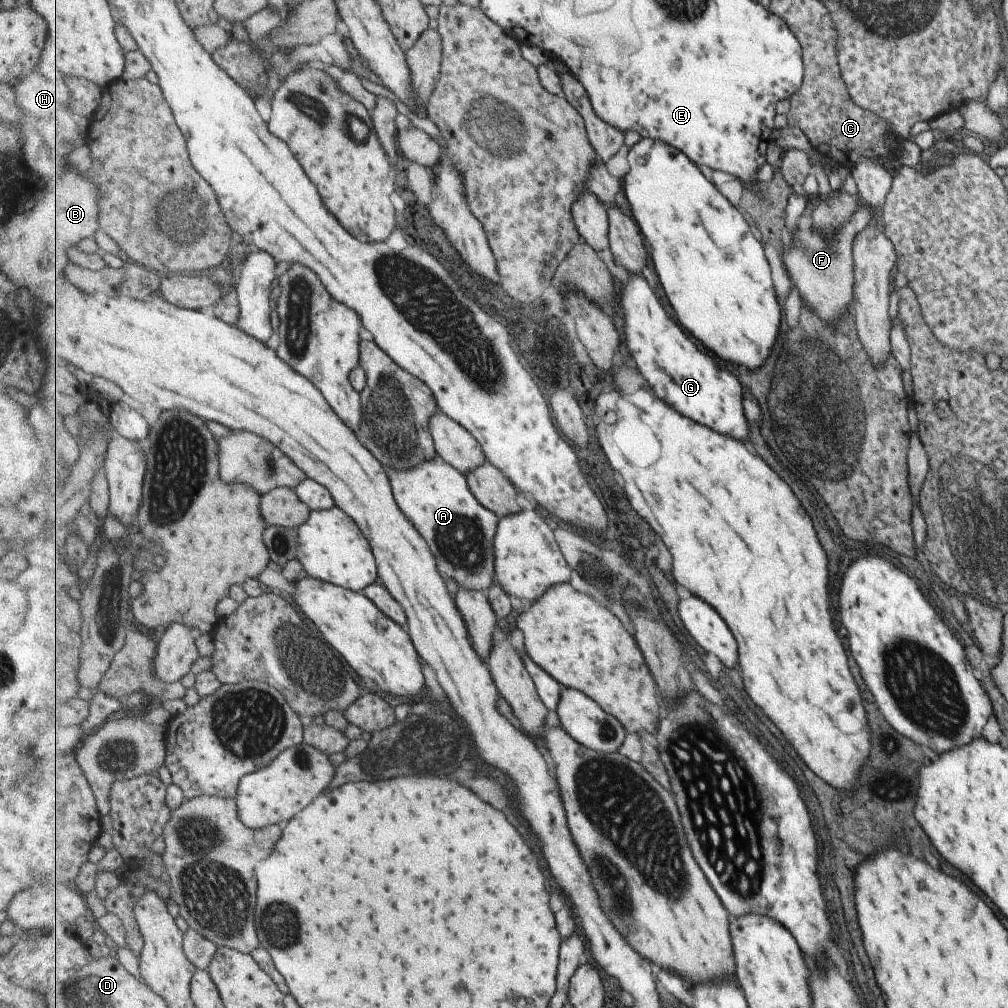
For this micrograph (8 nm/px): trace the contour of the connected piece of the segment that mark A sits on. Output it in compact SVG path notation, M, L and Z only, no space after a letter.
M438 456L411 469L400 470L387 467L386 472L391 480L396 502L425 538L444 579L450 577L459 588L486 592L495 582L493 581L493 577L496 576L495 539L501 518L479 503L468 486L466 476Z

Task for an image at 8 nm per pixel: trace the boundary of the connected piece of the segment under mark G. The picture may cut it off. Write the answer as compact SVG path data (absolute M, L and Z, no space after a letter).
M630 274L629 282L625 285L619 283L621 289L621 300L619 304L624 314L625 338L632 358L635 360L637 370L647 380L648 387L652 389L659 398L665 398L670 406L677 408L681 414L687 414L689 418L717 430L723 434L729 434L737 440L743 440L749 436L749 424L743 410L744 391L739 378L725 366L721 366L709 352L697 346L697 342L691 340L691 336L685 334L681 325L677 324L663 304L659 302L657 294L653 292L651 284L637 274Z

